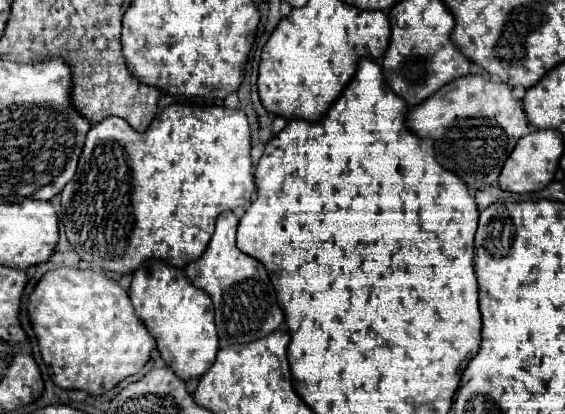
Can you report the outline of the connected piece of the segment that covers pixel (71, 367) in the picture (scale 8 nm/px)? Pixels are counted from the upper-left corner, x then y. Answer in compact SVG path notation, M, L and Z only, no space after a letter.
M59 266L47 272L29 296L29 318L37 334L43 362L51 366L53 382L61 388L85 390L95 396L105 394L117 382L137 374L147 364L151 350L155 348L155 338L143 320L135 314L129 292L123 290L121 284L109 278L105 272L79 270L69 266Z

